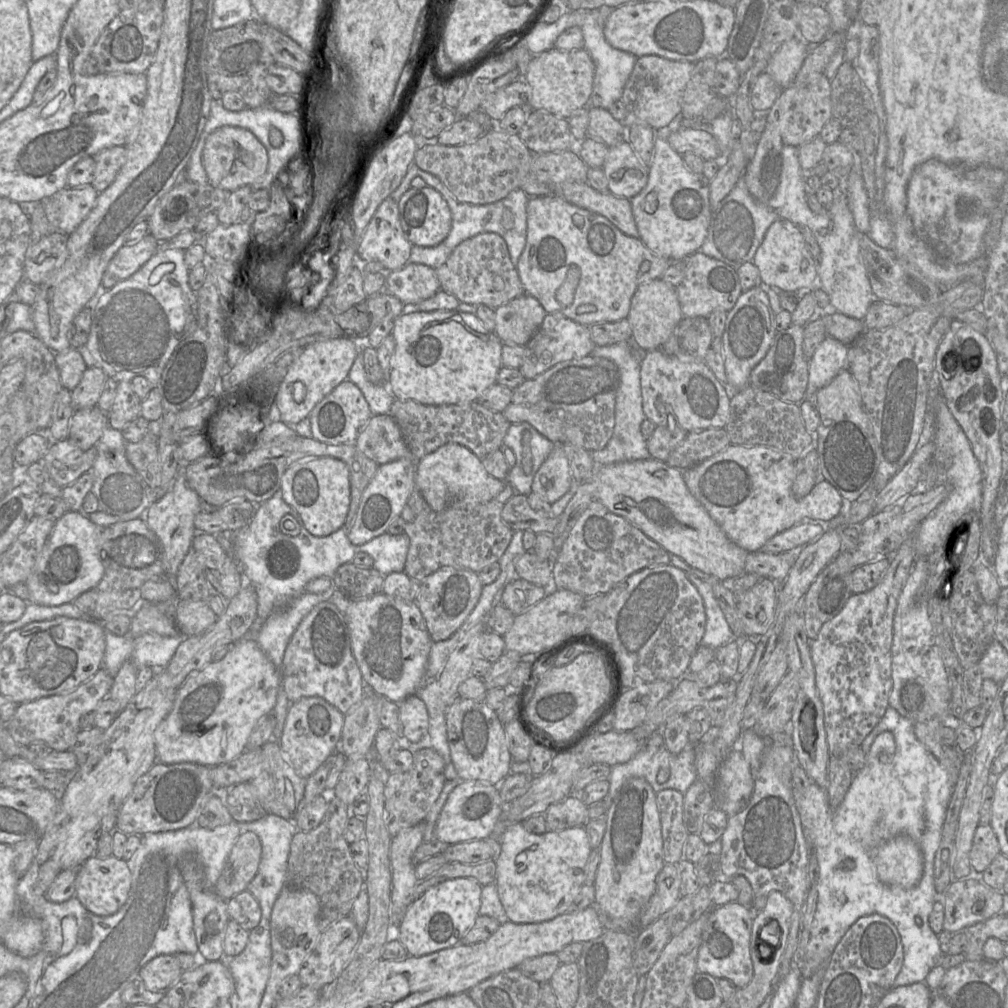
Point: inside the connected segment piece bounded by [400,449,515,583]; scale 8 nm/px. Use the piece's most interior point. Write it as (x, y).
(472, 537)

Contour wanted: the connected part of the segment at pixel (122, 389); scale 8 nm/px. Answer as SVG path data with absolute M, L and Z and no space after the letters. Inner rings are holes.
M129 381L119 382L112 408L108 414L111 428L121 430L141 416L142 401L135 394Z

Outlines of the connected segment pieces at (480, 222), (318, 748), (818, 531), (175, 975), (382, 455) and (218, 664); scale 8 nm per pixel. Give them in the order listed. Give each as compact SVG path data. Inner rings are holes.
M413 161L409 166L406 175L400 185L390 195L395 202L399 202L401 196L411 188L410 183L416 176L421 177L427 184L437 190L448 203L452 216L452 225L448 236L437 246L422 247L412 245L409 262L424 264L433 269L443 265L449 258L453 250L464 240L472 238L478 234L494 232L499 234L507 243L510 258L517 269L519 258L525 249L527 241L527 204L529 196L521 189L511 191L505 198L491 204L475 205L463 203L456 199L452 192L435 175L420 169Z
M303 697L290 704L279 744L295 771L306 779L339 750L343 726L344 714L325 699Z
M797 523L791 528L778 533L759 550L766 553L781 553L797 547L804 547L824 533L820 525Z
M162 954L141 968L139 979L149 991L166 991L179 979L182 972L175 955Z
M390 414L372 415L355 445L378 465L402 458L414 459L397 422Z
M245 636L229 646L230 648L227 654L221 660L209 662L202 669L188 677L187 680L177 689L176 697L171 711L161 721L154 732L156 754L157 760L159 762L162 762L164 764L191 762L208 767L227 763L238 757L247 749L247 742L253 729L264 716L273 711L276 705L278 692L282 685L282 674L280 674L279 669L269 660L266 654L262 651L255 638Z

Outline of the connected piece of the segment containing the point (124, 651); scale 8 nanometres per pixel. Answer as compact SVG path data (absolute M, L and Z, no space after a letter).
M106 631L106 648L102 667L112 676L117 674L126 661L133 662L138 669L149 666L157 671L170 662L184 639L185 636L182 634L168 637L155 632L147 632L133 638L129 633L118 636Z

